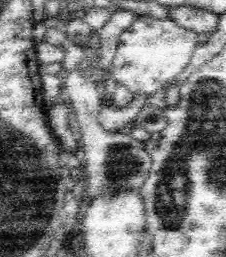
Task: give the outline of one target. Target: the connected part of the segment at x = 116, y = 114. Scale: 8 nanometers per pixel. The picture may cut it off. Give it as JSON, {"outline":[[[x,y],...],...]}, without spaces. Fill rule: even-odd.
{"outline":[[[137,96],[124,107],[114,107],[110,103],[103,103],[98,112],[98,121],[102,128],[108,131],[120,131],[129,129],[134,125],[136,115],[147,103],[146,96]]]}

